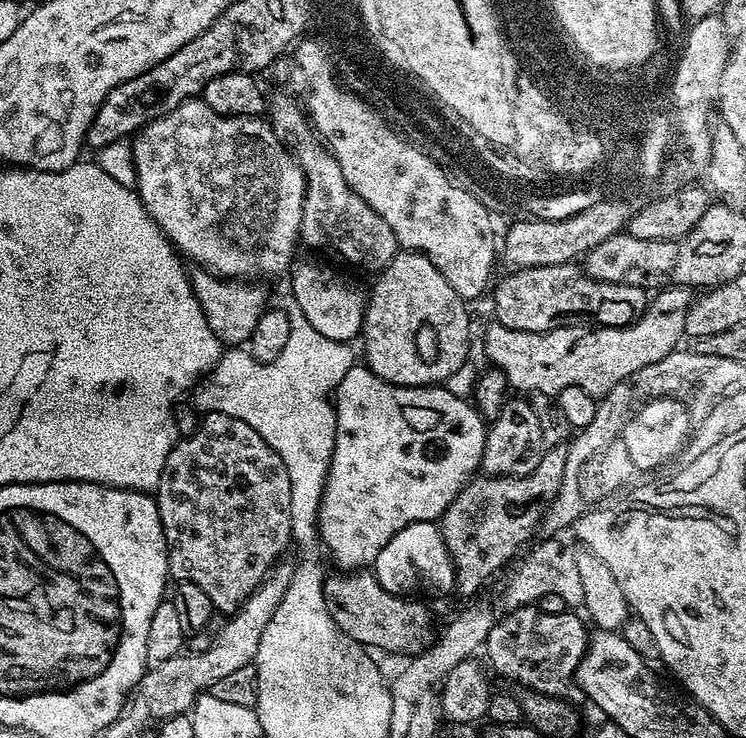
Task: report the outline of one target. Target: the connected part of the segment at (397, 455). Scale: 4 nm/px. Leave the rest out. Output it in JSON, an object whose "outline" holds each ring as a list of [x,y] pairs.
{"outline":[[[353,366],[346,370],[342,382],[334,393],[334,407],[336,410],[336,441],[334,454],[328,467],[328,477],[324,483],[324,493],[320,503],[320,539],[323,547],[332,551],[332,556],[341,564],[344,570],[364,570],[375,565],[378,554],[398,530],[410,526],[414,522],[436,522],[444,515],[444,511],[454,502],[457,494],[464,489],[465,484],[477,475],[480,459],[484,453],[484,438],[486,435],[486,421],[467,399],[455,397],[444,386],[421,386],[418,388],[403,388],[400,384],[391,384],[378,378],[366,366]]]}

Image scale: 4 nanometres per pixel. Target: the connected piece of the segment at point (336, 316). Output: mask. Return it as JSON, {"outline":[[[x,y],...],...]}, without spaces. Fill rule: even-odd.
{"outline":[[[293,259],[290,269],[292,276],[292,296],[296,299],[295,307],[322,334],[331,340],[352,342],[361,335],[364,326],[366,296],[352,284],[347,284],[332,268],[323,268],[312,260]]]}

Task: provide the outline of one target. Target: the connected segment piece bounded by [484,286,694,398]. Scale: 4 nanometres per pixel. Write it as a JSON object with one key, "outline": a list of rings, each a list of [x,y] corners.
{"outline":[[[672,286],[667,290],[657,291],[643,316],[635,324],[630,324],[626,328],[569,326],[555,328],[549,332],[523,332],[522,330],[510,330],[498,322],[492,322],[492,325],[484,332],[484,352],[488,355],[487,363],[493,368],[502,370],[502,374],[506,374],[509,385],[515,391],[517,388],[520,391],[517,393],[520,394],[540,393],[555,397],[557,392],[566,390],[566,386],[582,386],[586,394],[601,398],[613,390],[618,382],[630,378],[636,370],[641,370],[642,367],[658,362],[677,351],[679,344],[676,343],[684,336],[686,314],[693,299],[694,292],[690,288]]]}

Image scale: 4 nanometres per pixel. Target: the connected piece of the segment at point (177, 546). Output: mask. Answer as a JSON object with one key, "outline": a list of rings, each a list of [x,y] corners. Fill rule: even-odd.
{"outline":[[[214,412],[205,415],[205,417],[205,420],[200,424],[200,429],[189,440],[181,439],[166,458],[166,466],[162,470],[158,486],[154,490],[154,499],[158,506],[158,514],[168,547],[168,570],[171,579],[199,586],[206,594],[206,598],[210,598],[213,609],[217,613],[231,614],[244,603],[248,596],[254,594],[256,587],[268,577],[268,573],[283,557],[280,555],[287,550],[288,544],[293,543],[292,527],[290,526],[290,474],[286,474],[286,466],[282,462],[282,458],[278,458],[278,454],[261,438],[258,430],[254,430],[254,426],[246,426],[246,422],[242,422],[238,418],[230,418],[221,412]]]}

